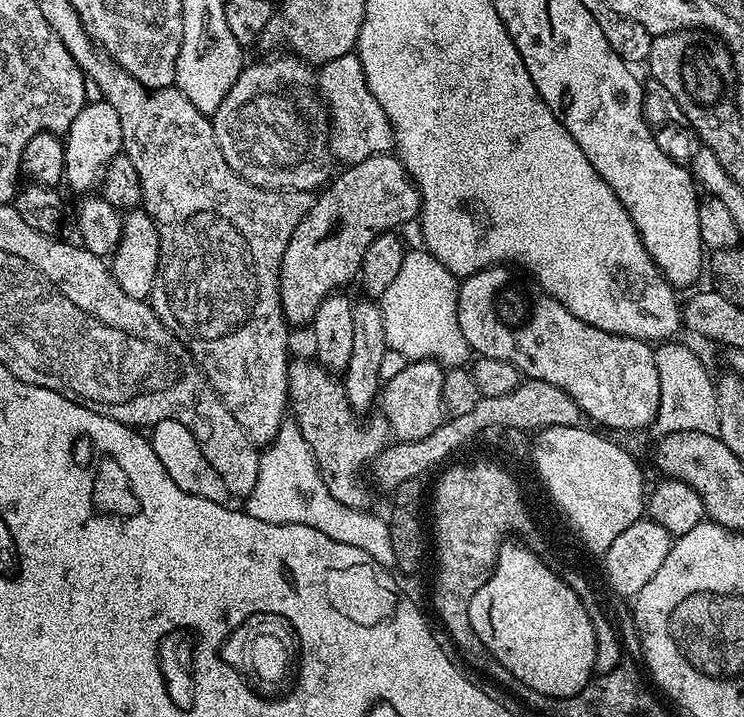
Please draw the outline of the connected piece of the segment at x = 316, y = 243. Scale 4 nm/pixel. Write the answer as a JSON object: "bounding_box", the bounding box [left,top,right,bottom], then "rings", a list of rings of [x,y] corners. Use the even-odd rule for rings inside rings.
{"bounding_box":[280,154,420,325],"rings":[[[385,154],[366,158],[366,162],[347,165],[343,171],[341,176],[339,173],[315,197],[306,218],[298,222],[280,263],[280,301],[284,319],[289,325],[311,325],[318,314],[318,306],[324,304],[324,299],[333,295],[339,289],[336,288],[339,284],[348,284],[355,276],[357,279],[361,275],[364,255],[370,242],[374,242],[383,232],[399,229],[399,224],[408,224],[411,220],[413,223],[420,215],[420,192],[399,155]]]}

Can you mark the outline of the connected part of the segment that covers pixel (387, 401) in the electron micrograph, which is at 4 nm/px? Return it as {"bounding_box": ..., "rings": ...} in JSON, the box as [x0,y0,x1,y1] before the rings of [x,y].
{"bounding_box":[379,360,446,442],"rings":[[[413,360],[406,370],[395,378],[383,381],[379,403],[384,403],[382,415],[397,441],[418,442],[418,438],[426,438],[426,434],[434,434],[438,426],[446,419],[444,394],[442,386],[445,369],[435,360]]]}

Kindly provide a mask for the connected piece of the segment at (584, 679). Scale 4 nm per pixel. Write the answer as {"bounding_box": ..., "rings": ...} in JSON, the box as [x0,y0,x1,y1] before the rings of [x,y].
{"bounding_box":[470,542,596,700],"rings":[[[505,542],[500,546],[496,559],[496,569],[492,576],[470,598],[470,626],[478,634],[480,644],[514,674],[519,682],[553,700],[565,700],[567,696],[578,694],[594,675],[596,666],[596,639],[594,626],[586,606],[582,606],[580,596],[564,581],[563,575],[555,572],[539,555],[523,543]]]}

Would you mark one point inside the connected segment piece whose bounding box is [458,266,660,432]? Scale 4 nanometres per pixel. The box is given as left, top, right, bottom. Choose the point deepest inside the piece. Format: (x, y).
(613, 379)

